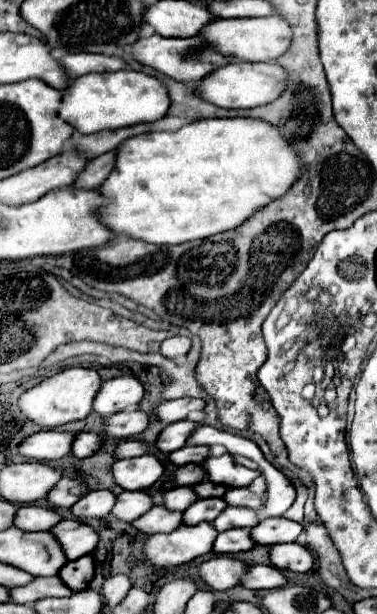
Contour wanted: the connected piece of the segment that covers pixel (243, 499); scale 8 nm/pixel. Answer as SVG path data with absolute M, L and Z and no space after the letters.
M230 487L230 489L226 489L226 495L222 499L228 505L248 507L252 511L258 511L262 507L262 495L256 495L256 493L248 491L246 487Z

